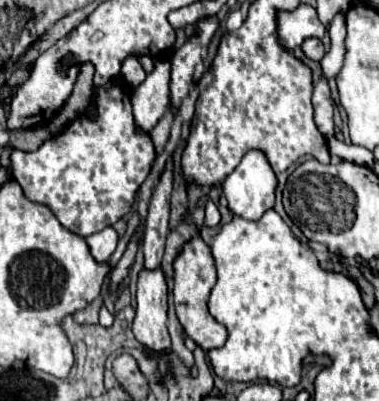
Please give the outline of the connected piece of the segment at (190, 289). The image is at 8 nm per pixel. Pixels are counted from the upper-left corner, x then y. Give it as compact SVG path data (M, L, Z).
M196 234L190 242L186 242L180 250L180 254L174 260L174 308L176 308L176 316L184 328L184 332L202 348L202 350L212 350L212 348L220 348L226 342L226 328L222 324L218 324L210 312L208 312L208 296L212 286L216 284L216 268L214 268L214 260L210 254L208 244L202 240L200 234Z

